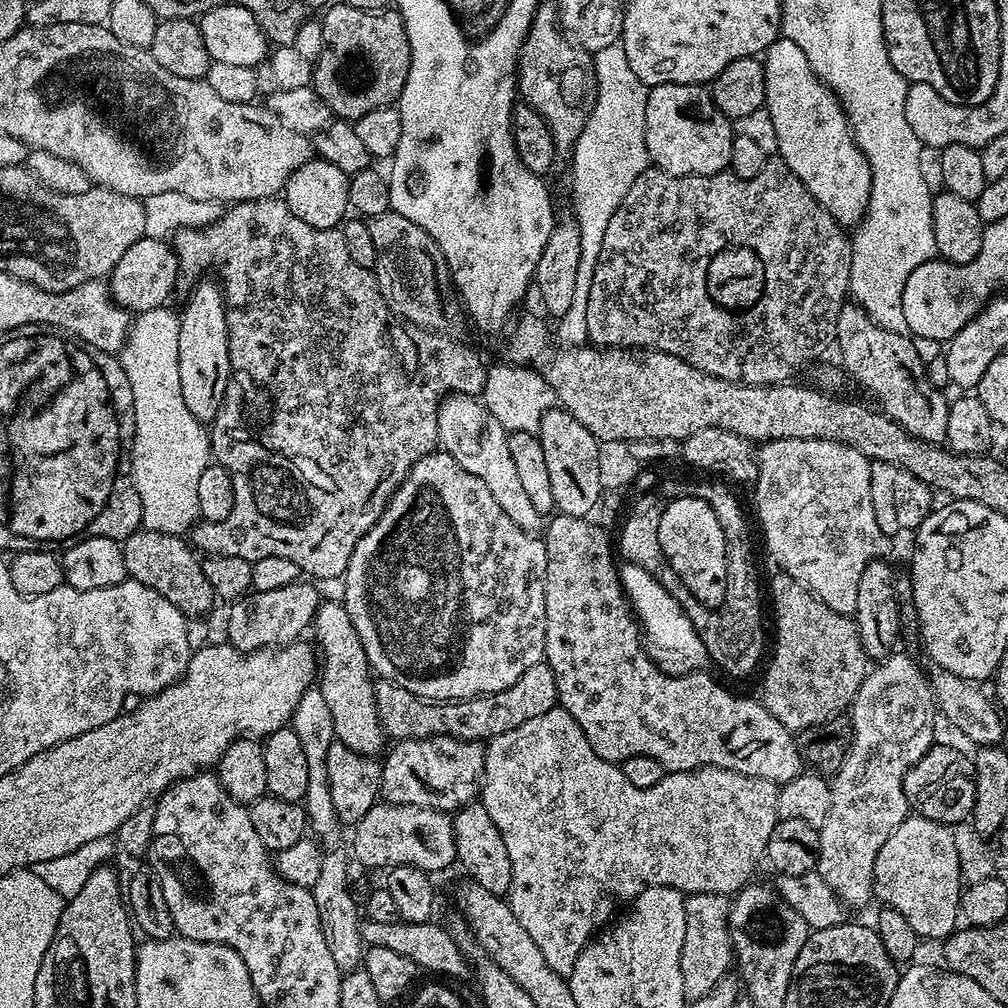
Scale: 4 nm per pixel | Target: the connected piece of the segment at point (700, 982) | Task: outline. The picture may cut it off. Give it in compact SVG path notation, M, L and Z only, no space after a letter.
M694 892L685 899L686 934L682 943L682 982L689 1001L702 998L729 971L734 957L728 929L730 900L723 892Z

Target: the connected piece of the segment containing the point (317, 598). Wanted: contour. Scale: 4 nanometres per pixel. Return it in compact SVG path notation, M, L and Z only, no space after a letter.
M297 582L290 586L282 586L278 590L262 590L261 592L249 591L248 595L235 601L228 612L228 636L227 643L237 648L245 654L257 652L260 648L274 648L281 644L291 644L299 641L300 636L305 631L309 631L314 617L316 617L316 608L322 603L322 595L315 588L317 585L312 582Z

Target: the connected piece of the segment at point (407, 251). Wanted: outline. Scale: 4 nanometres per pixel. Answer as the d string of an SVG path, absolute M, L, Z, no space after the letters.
M391 210L371 217L367 224L376 251L374 275L389 313L416 330L436 330L443 320L454 319L457 308L454 285L448 274L448 263L434 238L422 226L414 226L410 218L402 218L402 214Z

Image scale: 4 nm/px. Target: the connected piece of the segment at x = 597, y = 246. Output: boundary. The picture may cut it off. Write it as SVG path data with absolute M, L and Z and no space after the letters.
M617 42L606 46L606 50L598 50L590 60L594 77L594 103L587 109L587 120L582 126L581 134L571 145L572 149L572 208L574 219L580 230L580 265L576 271L574 297L576 304L584 304L584 296L590 298L590 286L594 278L594 266L598 262L598 254L602 250L602 238L606 238L606 226L610 226L610 218L618 210L622 198L626 198L626 190L634 186L634 178L650 167L646 150L646 98L649 85L643 84L641 73L632 69L628 57L628 48Z

